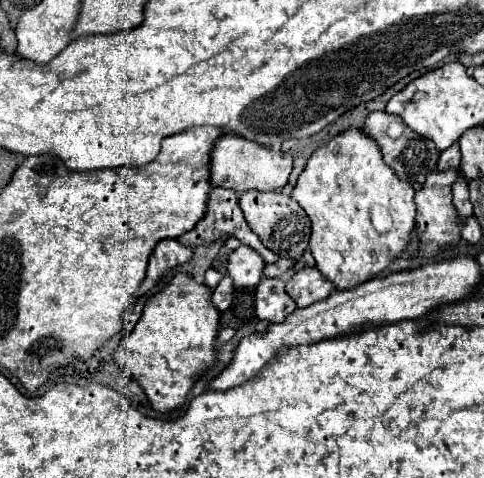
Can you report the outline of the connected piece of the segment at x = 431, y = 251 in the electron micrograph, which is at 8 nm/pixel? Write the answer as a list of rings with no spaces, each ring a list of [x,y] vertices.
[[[454,169],[452,171],[432,171],[426,177],[422,189],[416,193],[416,197],[414,197],[418,203],[418,217],[416,217],[418,229],[416,231],[420,235],[422,245],[420,245],[420,255],[412,261],[412,267],[424,265],[428,261],[428,257],[432,257],[440,251],[440,247],[448,249],[450,245],[460,241],[460,231],[464,225],[456,223],[458,215],[456,215],[456,209],[452,205],[452,185],[456,179],[458,179],[458,171],[454,171]]]

